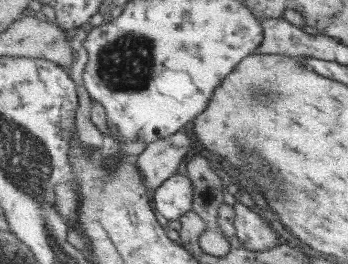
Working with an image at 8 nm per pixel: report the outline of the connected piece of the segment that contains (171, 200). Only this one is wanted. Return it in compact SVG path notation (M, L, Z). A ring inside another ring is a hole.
M175 173L152 196L154 208L167 220L180 220L193 210L195 185L189 175Z

